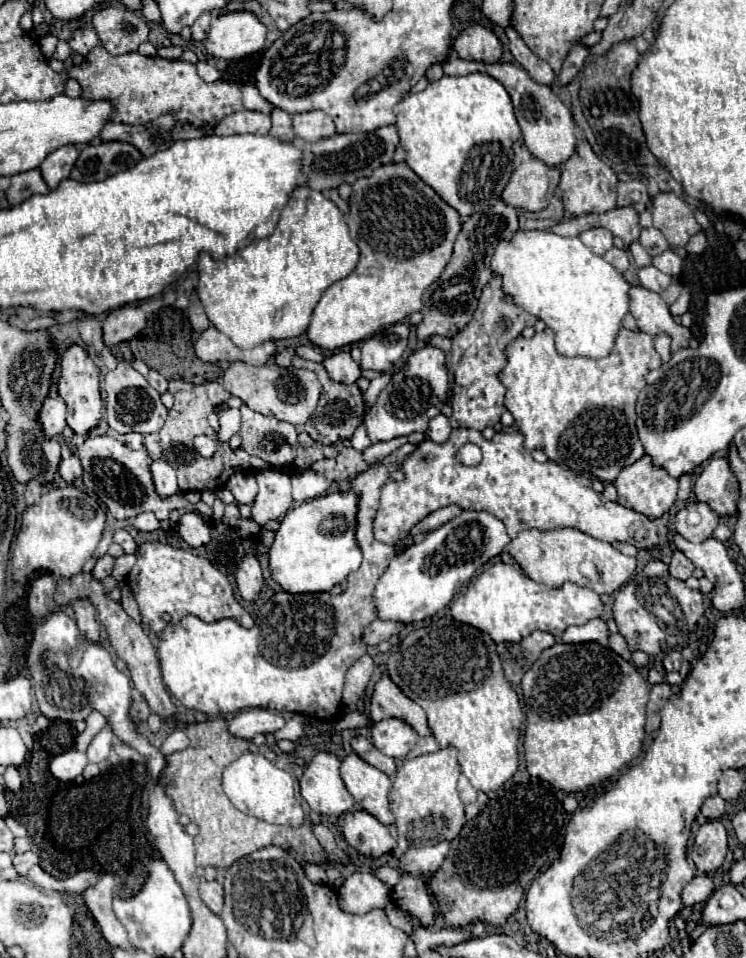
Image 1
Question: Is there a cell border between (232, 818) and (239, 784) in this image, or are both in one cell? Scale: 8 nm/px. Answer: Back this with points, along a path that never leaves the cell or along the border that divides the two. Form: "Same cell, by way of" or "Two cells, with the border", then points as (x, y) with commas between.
Two cells, with the border (251, 751), (245, 751), (238, 759), (235, 759), (230, 765), (225, 767), (221, 779), (222, 788), (225, 795), (239, 811), (272, 824)

